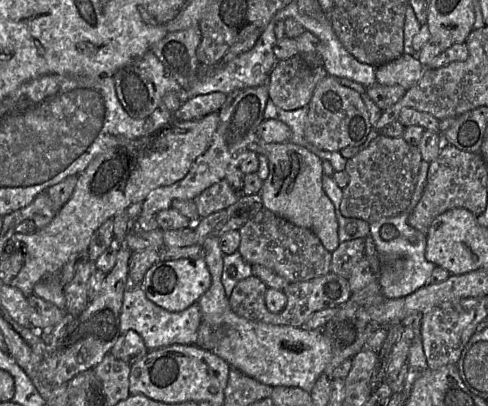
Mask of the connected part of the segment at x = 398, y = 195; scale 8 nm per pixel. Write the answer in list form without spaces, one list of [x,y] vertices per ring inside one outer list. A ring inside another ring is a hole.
[[[376,136],[366,148],[347,160],[344,171],[349,176],[349,182],[342,189],[342,215],[373,223],[404,212],[414,193],[422,160],[418,146],[407,143],[402,136]]]

